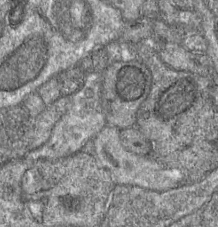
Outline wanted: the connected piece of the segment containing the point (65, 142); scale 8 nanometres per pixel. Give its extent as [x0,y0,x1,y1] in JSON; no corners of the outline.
[25,72,107,160]

